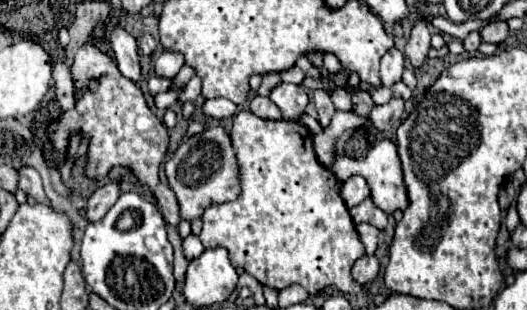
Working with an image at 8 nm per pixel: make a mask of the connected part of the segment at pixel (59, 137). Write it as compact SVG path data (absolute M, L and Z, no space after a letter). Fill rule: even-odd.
M87 42L77 50L71 72L73 72L73 80L75 80L75 88L77 88L79 98L77 98L73 110L63 112L59 120L47 124L49 142L53 144L55 150L65 150L71 142L71 136L77 132L81 138L89 138L85 172L91 180L105 178L109 174L109 170L115 166L125 166L137 176L137 180L143 186L147 186L151 190L157 208L167 210L167 212L161 212L161 216L165 218L169 242L173 244L173 250L175 250L175 262L173 262L175 280L177 280L177 284L183 284L189 260L181 252L183 240L177 232L177 224L181 220L179 218L179 204L175 200L173 190L169 186L163 186L159 182L159 176L157 176L159 164L161 164L161 160L167 152L167 144L169 144L167 128L149 110L139 86L135 82L131 82L129 78L125 78L119 72L117 64L105 52L101 52L95 44ZM91 78L99 80L95 90L87 88L87 82Z

